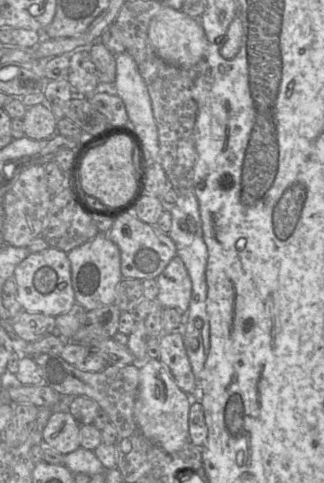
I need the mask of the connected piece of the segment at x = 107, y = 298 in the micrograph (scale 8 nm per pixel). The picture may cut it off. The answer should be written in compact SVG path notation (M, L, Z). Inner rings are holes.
M100 232L90 241L68 252L67 256L71 263L75 301L86 311L114 304L118 285L123 279L121 253L119 247L107 237L107 233Z

